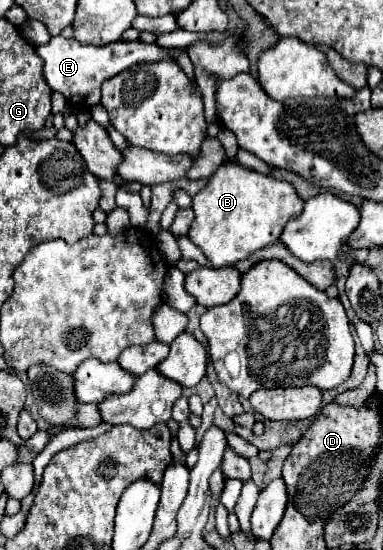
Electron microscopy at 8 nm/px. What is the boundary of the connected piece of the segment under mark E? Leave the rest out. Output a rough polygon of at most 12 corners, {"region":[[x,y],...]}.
{"region":[[144,42],[36,46],[48,86],[76,106],[100,102],[122,70],[176,60],[188,48]]}

